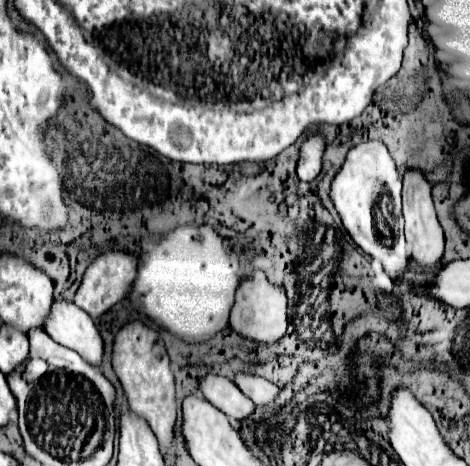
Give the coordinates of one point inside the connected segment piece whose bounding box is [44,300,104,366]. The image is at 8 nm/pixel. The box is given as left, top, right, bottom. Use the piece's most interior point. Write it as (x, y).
(68, 325)

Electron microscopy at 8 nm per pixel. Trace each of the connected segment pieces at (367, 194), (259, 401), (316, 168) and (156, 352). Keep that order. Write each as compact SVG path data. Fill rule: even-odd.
M366 140L352 146L330 186L330 200L346 232L366 254L382 260L384 270L390 274L390 278L400 278L408 264L400 190L400 174L386 144L380 140Z
M234 372L234 382L248 398L252 398L256 406L268 406L270 402L276 400L280 392L280 388L268 382L266 378L248 372Z
M310 136L300 150L298 160L298 178L300 182L314 182L322 168L322 152L324 152L324 138Z
M140 320L126 322L120 332L114 338L114 348L112 348L112 366L114 372L124 388L130 410L144 418L150 428L154 430L160 448L172 448L174 440L174 424L176 424L176 392L174 392L174 376L170 370L170 360L164 348L164 342L160 334Z

